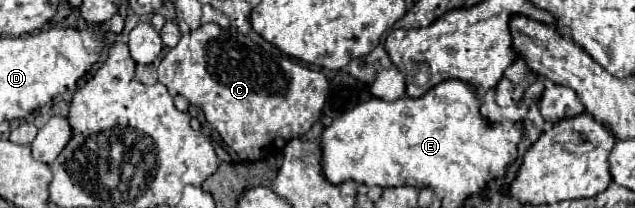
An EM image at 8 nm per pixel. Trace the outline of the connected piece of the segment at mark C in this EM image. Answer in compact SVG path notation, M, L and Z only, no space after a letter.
M203 24L197 30L183 34L179 44L163 56L161 64L157 66L157 72L159 82L167 86L171 96L181 94L189 104L199 106L203 110L211 128L221 134L223 142L243 162L255 162L275 156L285 148L289 140L309 132L309 128L319 122L329 92L329 80L321 70L311 70L293 62L287 56L265 52L247 36L229 32L217 24Z

